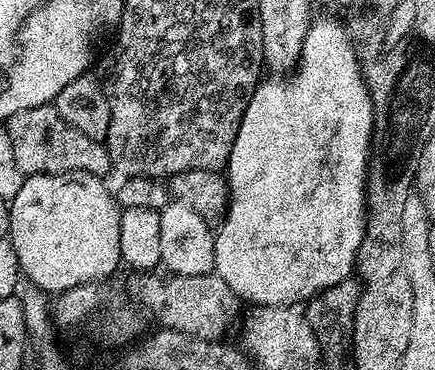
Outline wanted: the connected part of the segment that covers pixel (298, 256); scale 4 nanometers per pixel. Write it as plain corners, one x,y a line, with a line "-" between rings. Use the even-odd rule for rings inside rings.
315,17
310,23
308,32
304,36
304,44
302,45
302,55
298,58
298,65
294,67
289,77
286,76
270,76
267,80
259,81
255,86
254,91
250,93
250,99
246,102
246,107
240,119
240,128
236,132
236,140
232,144
232,152
230,158
226,161
224,167
224,177
228,187
228,205
226,207
225,215
221,222
217,223
216,233
214,236
214,269
213,273
219,274
224,280
224,284
228,284
228,288
232,288
232,292
243,303
250,302
251,307
255,306
292,306
299,300
309,300
318,294
321,290
332,288
336,284
340,284
345,278
351,277
355,273
356,263
358,260
358,249
366,235
366,163
370,160
370,143
374,141
374,109
372,108
372,100
370,93
366,87
366,82
362,78
362,64
358,61
358,51
355,43
346,35
346,30
334,18
318,18

